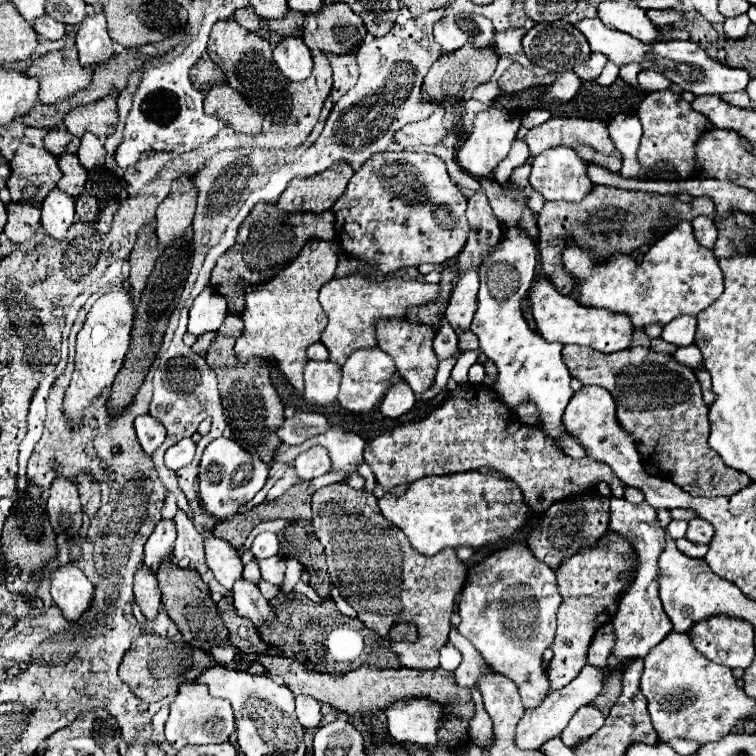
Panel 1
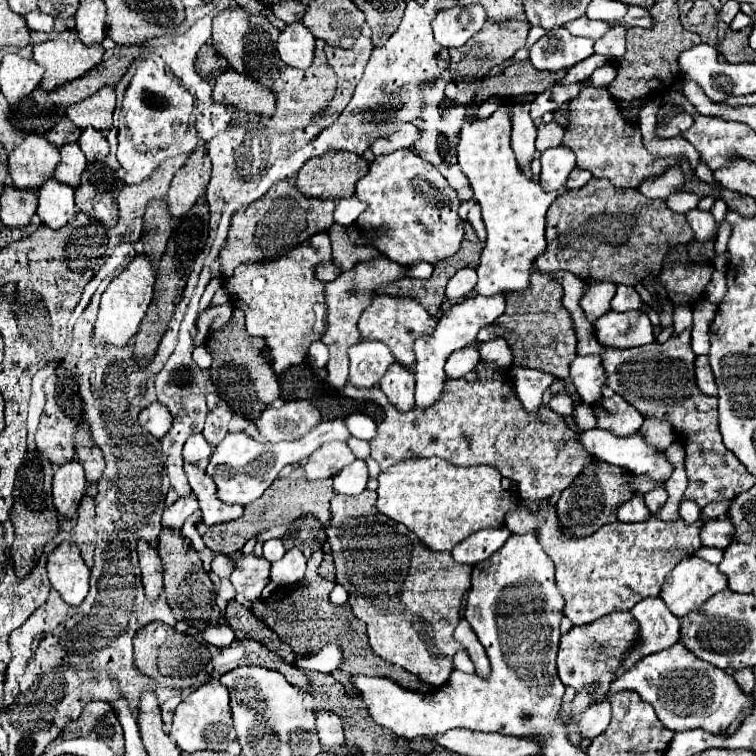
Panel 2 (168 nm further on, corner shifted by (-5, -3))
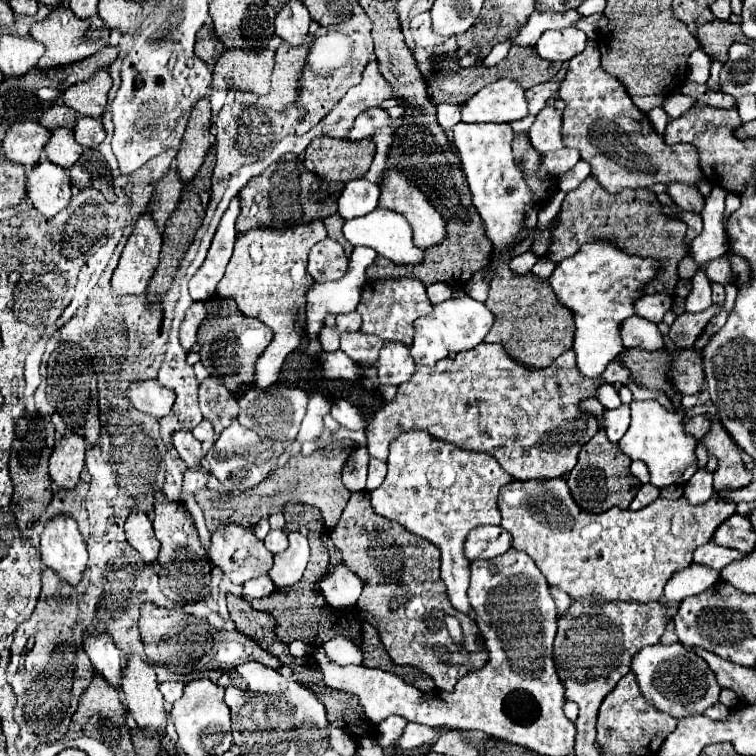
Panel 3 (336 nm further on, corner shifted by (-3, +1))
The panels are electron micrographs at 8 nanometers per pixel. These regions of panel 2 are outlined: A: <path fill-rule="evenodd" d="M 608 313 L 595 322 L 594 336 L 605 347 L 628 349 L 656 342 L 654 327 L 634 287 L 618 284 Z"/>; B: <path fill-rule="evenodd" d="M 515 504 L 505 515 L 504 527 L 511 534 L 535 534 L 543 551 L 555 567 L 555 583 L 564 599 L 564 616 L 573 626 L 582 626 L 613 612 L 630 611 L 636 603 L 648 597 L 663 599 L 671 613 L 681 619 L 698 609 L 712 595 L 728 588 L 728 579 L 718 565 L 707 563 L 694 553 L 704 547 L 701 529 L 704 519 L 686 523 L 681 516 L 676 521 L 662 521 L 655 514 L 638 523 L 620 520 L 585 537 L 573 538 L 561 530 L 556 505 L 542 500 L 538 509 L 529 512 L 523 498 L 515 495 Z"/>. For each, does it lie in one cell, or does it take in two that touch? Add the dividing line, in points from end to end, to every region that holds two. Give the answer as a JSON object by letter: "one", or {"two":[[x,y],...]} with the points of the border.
{"A":{"two":[[612,310],[628,310],[643,311]]},"B":{"two":[[693,556],[688,556],[681,560],[665,576],[660,587],[660,595]]}}

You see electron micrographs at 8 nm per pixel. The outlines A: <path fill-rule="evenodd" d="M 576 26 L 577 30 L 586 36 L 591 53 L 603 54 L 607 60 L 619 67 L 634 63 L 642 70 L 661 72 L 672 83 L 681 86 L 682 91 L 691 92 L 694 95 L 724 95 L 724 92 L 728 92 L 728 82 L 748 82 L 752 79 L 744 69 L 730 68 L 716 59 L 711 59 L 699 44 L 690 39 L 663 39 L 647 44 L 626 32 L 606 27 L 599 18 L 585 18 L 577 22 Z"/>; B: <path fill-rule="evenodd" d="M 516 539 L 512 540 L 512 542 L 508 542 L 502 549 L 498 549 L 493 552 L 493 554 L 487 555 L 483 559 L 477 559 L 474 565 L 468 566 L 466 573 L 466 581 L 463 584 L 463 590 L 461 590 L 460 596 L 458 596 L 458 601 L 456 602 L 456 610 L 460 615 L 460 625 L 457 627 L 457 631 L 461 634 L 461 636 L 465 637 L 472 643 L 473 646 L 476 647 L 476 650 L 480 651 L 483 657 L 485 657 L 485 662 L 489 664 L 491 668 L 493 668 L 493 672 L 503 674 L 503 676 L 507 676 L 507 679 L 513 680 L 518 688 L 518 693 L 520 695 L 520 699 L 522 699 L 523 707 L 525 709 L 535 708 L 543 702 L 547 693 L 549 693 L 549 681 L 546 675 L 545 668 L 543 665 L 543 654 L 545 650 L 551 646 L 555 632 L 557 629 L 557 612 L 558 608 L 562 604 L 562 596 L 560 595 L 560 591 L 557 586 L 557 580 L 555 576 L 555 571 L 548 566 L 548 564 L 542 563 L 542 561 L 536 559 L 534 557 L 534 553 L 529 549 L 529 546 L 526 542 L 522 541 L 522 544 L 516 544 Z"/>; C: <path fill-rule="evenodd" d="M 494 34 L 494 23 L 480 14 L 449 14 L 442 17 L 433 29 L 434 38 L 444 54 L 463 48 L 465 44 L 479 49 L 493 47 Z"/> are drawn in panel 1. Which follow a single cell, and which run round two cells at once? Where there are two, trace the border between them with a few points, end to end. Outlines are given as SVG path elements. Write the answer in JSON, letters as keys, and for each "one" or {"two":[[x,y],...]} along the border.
{"A":"one","B":"one","C":"one"}

